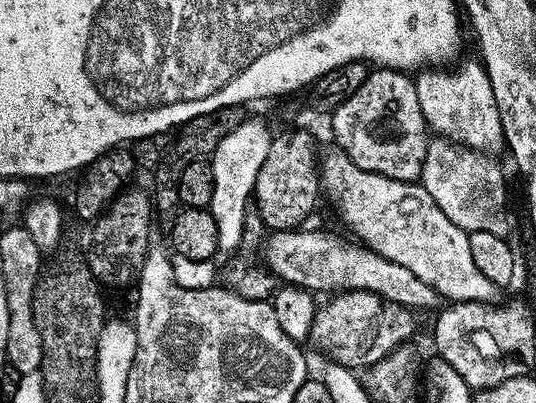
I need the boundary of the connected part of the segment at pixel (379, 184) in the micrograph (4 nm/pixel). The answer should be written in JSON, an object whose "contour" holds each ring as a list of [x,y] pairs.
{"contour":[[[333,151],[326,157],[321,157],[321,187],[326,192],[330,191],[332,199],[338,200],[339,214],[347,226],[358,234],[357,239],[365,247],[384,258],[400,262],[400,266],[412,270],[416,278],[428,282],[437,290],[439,297],[446,299],[447,296],[447,301],[463,304],[475,300],[481,304],[492,304],[499,299],[497,296],[500,294],[500,288],[480,272],[475,259],[472,258],[467,232],[460,230],[460,226],[456,226],[456,222],[452,222],[452,218],[448,218],[448,214],[444,214],[440,206],[436,206],[436,202],[432,202],[432,194],[428,194],[428,190],[424,190],[421,183],[381,176],[374,171],[356,166],[356,162],[352,162],[352,158],[348,158],[346,152]]]}

